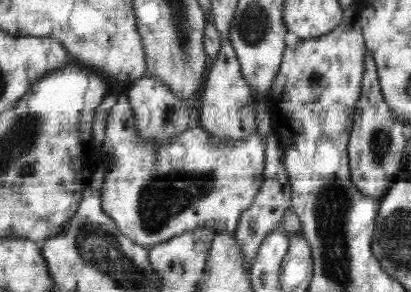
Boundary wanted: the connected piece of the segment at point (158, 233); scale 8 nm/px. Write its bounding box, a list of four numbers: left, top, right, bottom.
[101,96,265,250]

